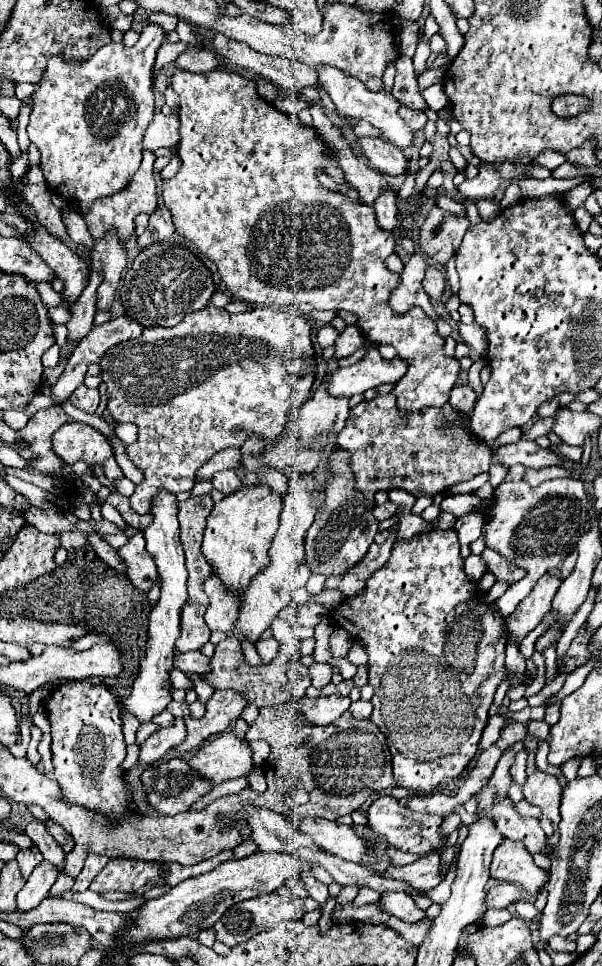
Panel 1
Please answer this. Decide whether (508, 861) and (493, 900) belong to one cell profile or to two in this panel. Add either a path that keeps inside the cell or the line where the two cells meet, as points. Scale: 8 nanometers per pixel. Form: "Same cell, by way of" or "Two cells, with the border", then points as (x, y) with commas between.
Two cells, with the border (494, 881), (509, 882), (510, 884), (516, 885), (518, 888), (521, 888), (521, 891), (523, 891), (525, 894)

